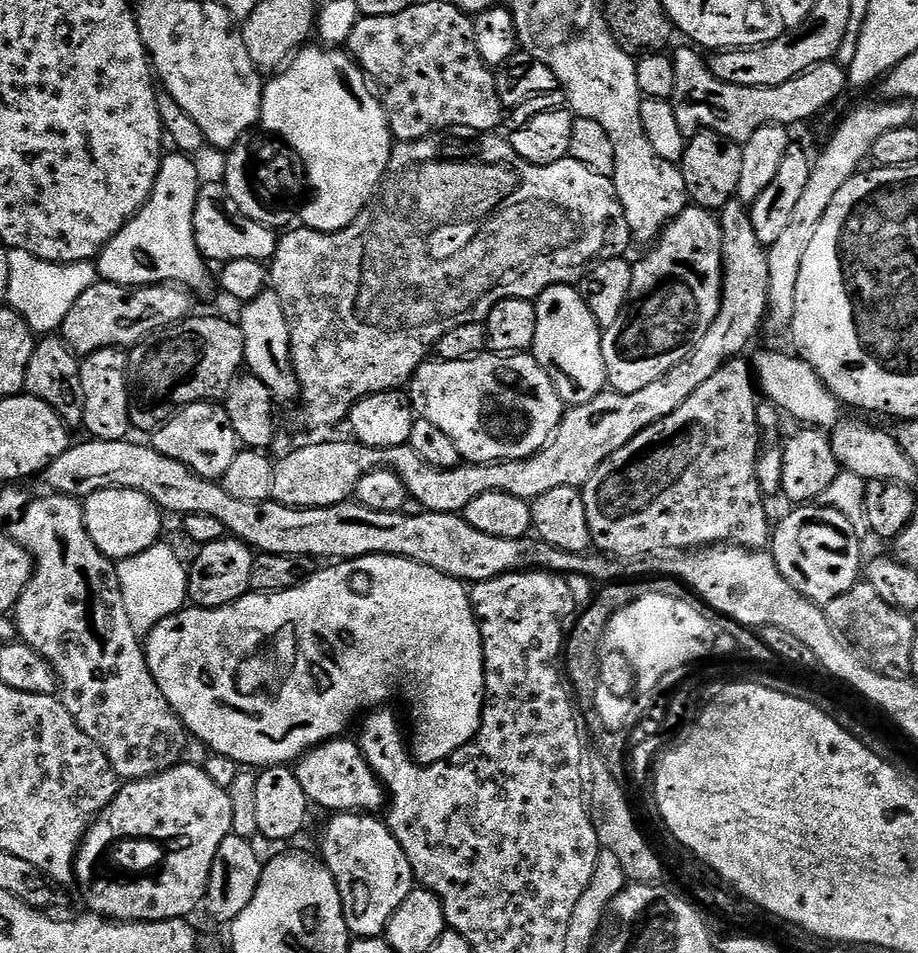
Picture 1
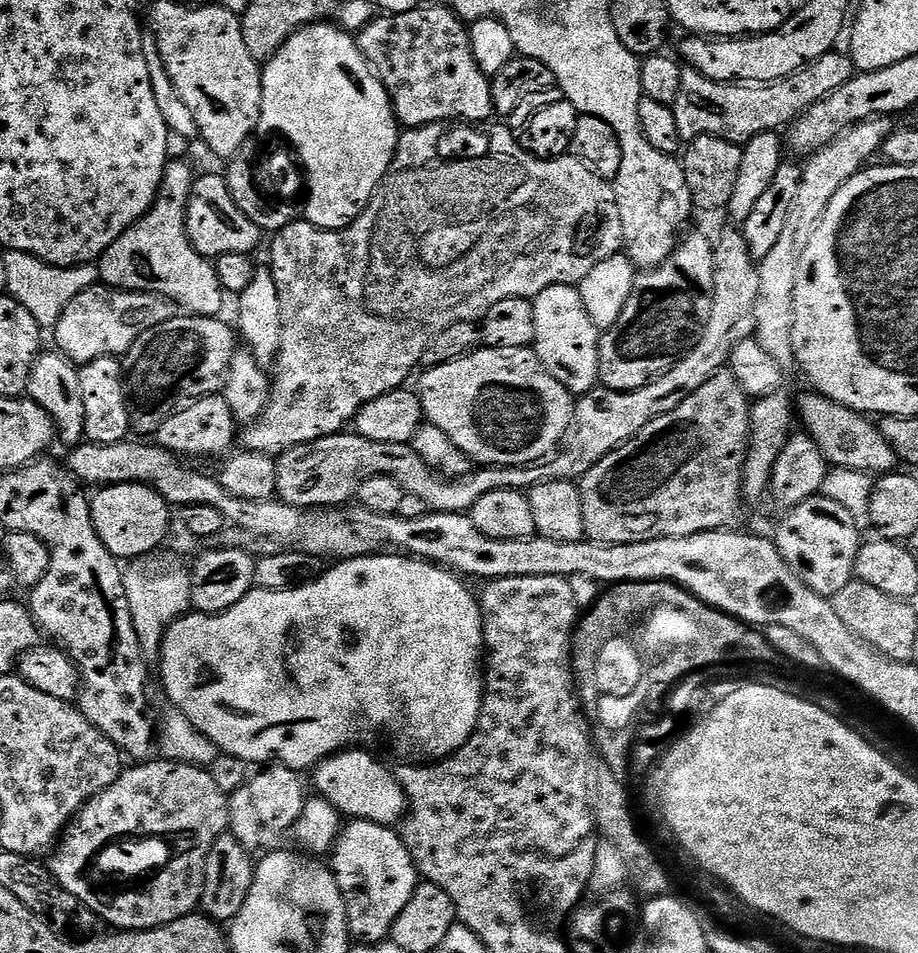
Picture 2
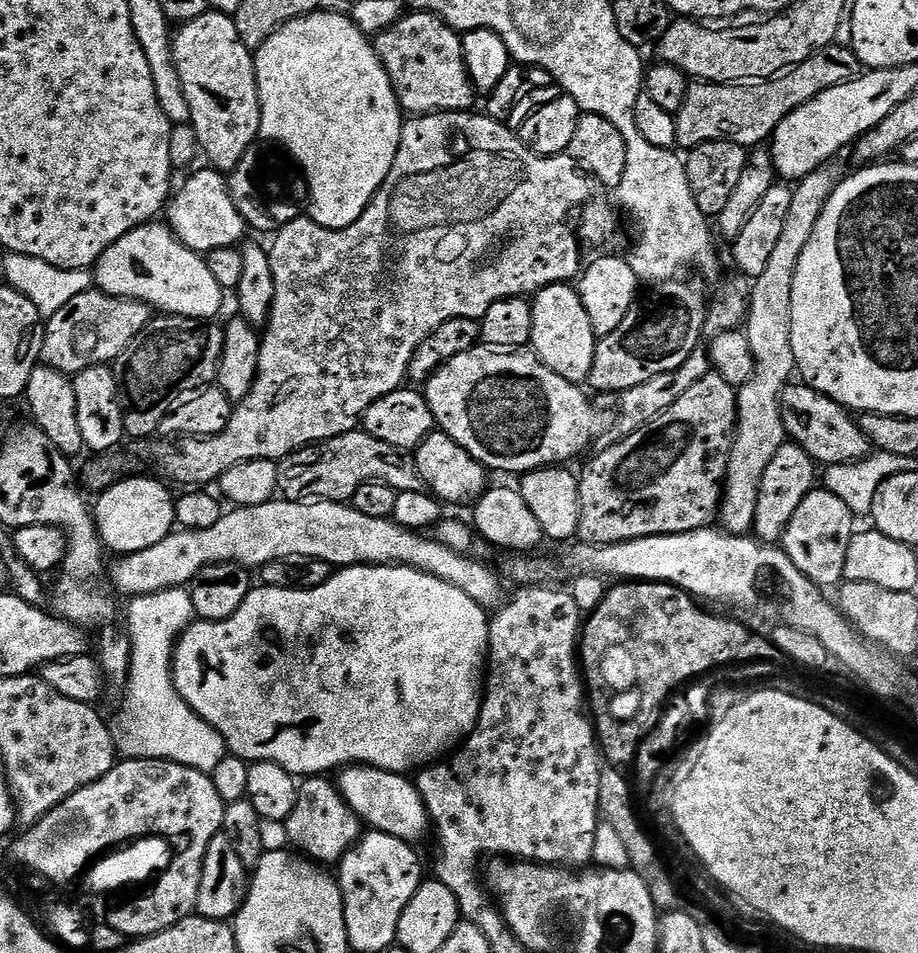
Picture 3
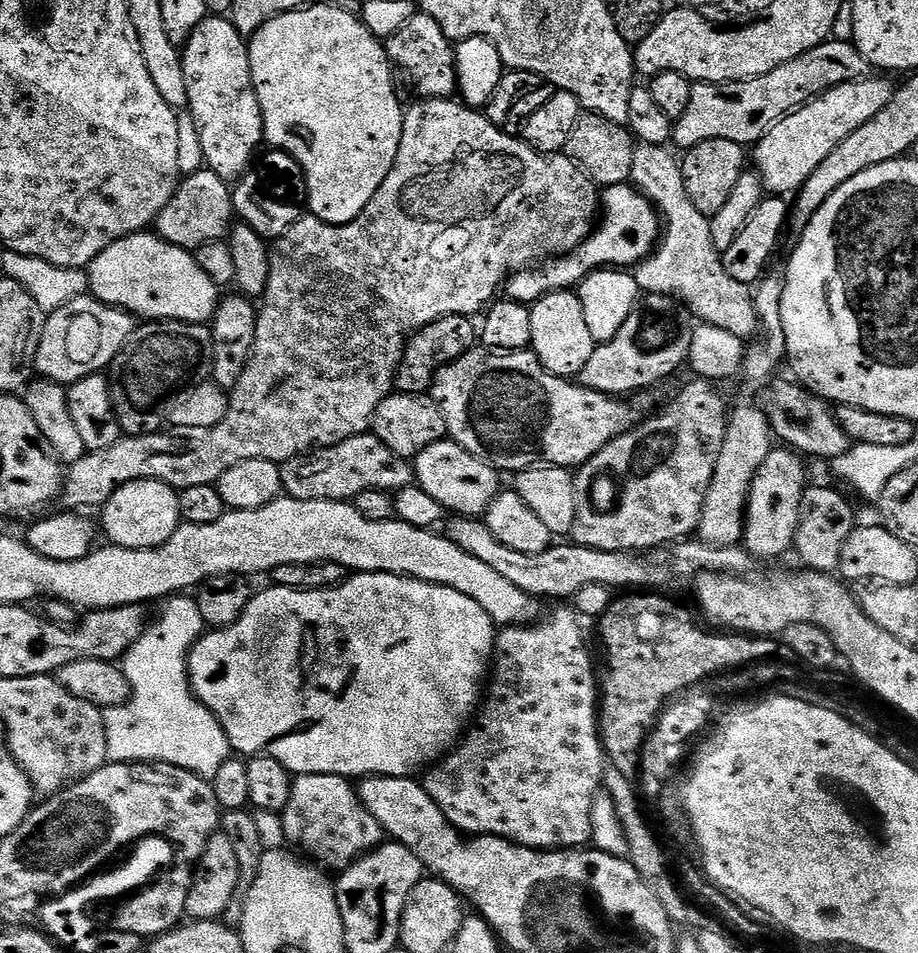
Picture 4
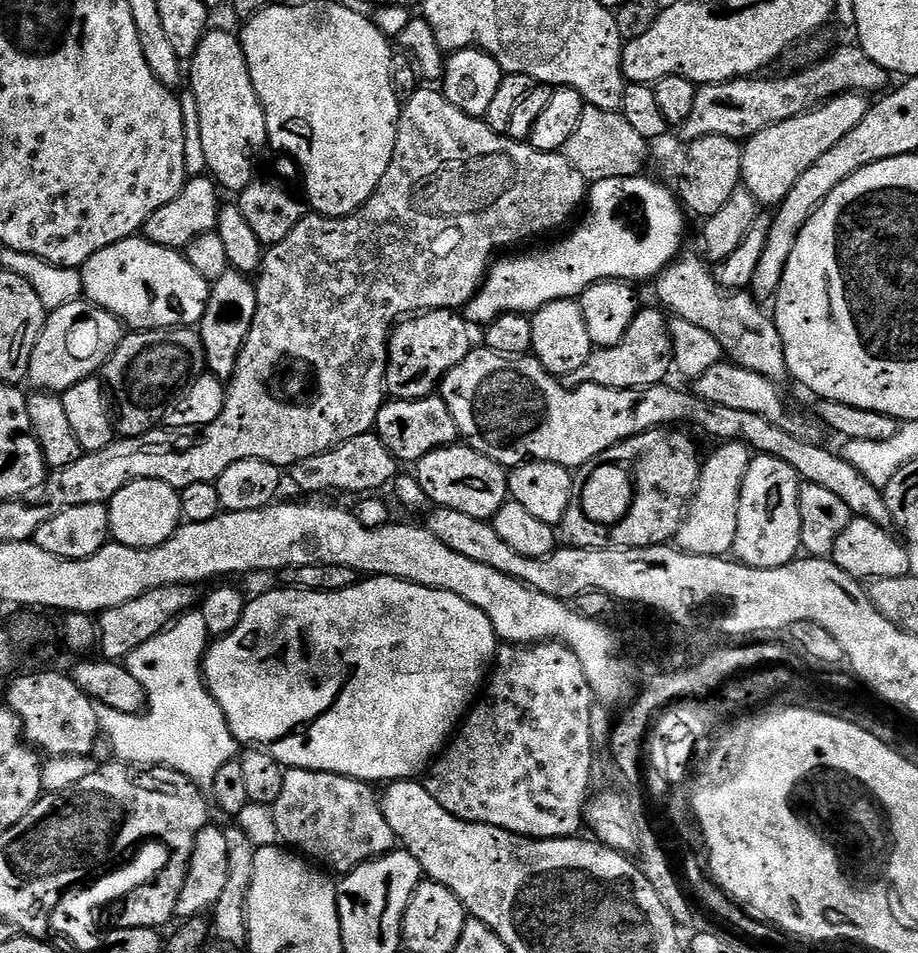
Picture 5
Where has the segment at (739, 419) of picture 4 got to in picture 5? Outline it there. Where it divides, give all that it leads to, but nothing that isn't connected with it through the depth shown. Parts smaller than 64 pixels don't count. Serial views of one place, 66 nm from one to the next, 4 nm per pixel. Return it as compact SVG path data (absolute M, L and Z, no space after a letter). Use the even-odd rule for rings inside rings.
M724 442L719 447L708 461L703 461L696 494L676 532L675 547L691 556L727 557L734 546L734 534L738 534L738 498L753 453L741 442Z

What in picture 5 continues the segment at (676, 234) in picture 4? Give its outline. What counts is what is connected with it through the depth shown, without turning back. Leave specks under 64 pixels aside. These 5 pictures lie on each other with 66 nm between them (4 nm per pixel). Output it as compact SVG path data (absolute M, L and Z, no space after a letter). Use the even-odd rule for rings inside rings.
M681 255L656 277L654 287L657 298L661 300L659 303L673 317L702 326L702 330L718 342L721 353L731 363L754 370L767 380L783 381L788 376L788 367L775 319L760 309L763 308L761 301L754 299L751 291L722 287L709 261L697 256Z

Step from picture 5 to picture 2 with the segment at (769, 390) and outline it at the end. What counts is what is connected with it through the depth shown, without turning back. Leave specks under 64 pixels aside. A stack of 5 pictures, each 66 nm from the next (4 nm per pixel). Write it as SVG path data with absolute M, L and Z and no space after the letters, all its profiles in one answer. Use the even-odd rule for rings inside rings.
M815 390L798 400L798 420L804 423L803 431L822 450L825 460L833 468L849 468L869 474L888 474L897 467L898 461L890 442L882 438L879 427L872 424L867 415L855 412L833 400L827 400Z

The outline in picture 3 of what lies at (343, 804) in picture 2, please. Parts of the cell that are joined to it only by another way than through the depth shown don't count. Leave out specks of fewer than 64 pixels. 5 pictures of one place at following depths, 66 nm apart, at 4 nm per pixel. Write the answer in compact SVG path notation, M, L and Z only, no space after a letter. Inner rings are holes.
M354 764L339 773L338 787L342 798L358 814L361 825L369 829L390 834L408 844L419 845L424 835L429 835L430 821L424 799L415 783L407 775L387 772L381 768L371 768L368 764Z

